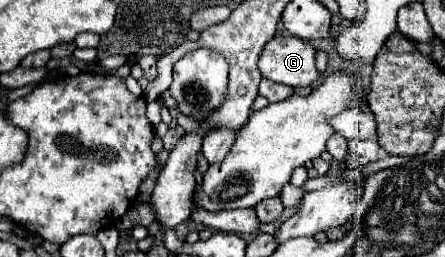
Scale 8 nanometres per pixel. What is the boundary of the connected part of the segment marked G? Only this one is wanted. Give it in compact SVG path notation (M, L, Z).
M275 36L259 58L261 76L287 86L311 86L321 72L315 66L315 48L295 36Z

